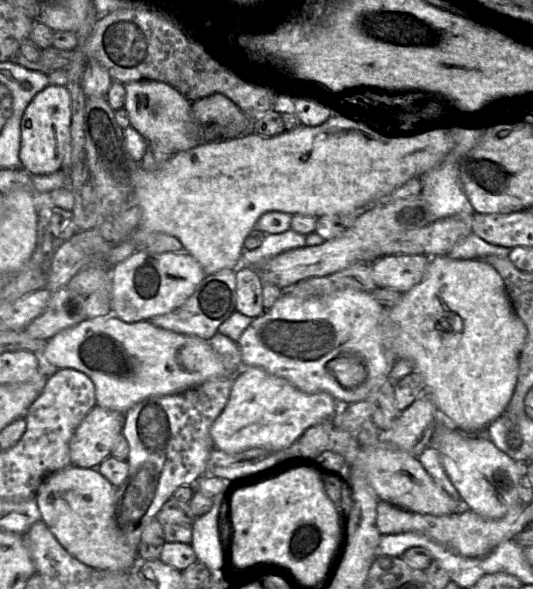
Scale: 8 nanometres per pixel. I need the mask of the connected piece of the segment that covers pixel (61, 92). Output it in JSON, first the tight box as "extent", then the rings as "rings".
{"extent":[20,84,72,175],"rings":[[[49,84],[38,92],[21,119],[20,162],[30,175],[48,175],[65,164],[71,143],[72,99],[66,86]]]}

